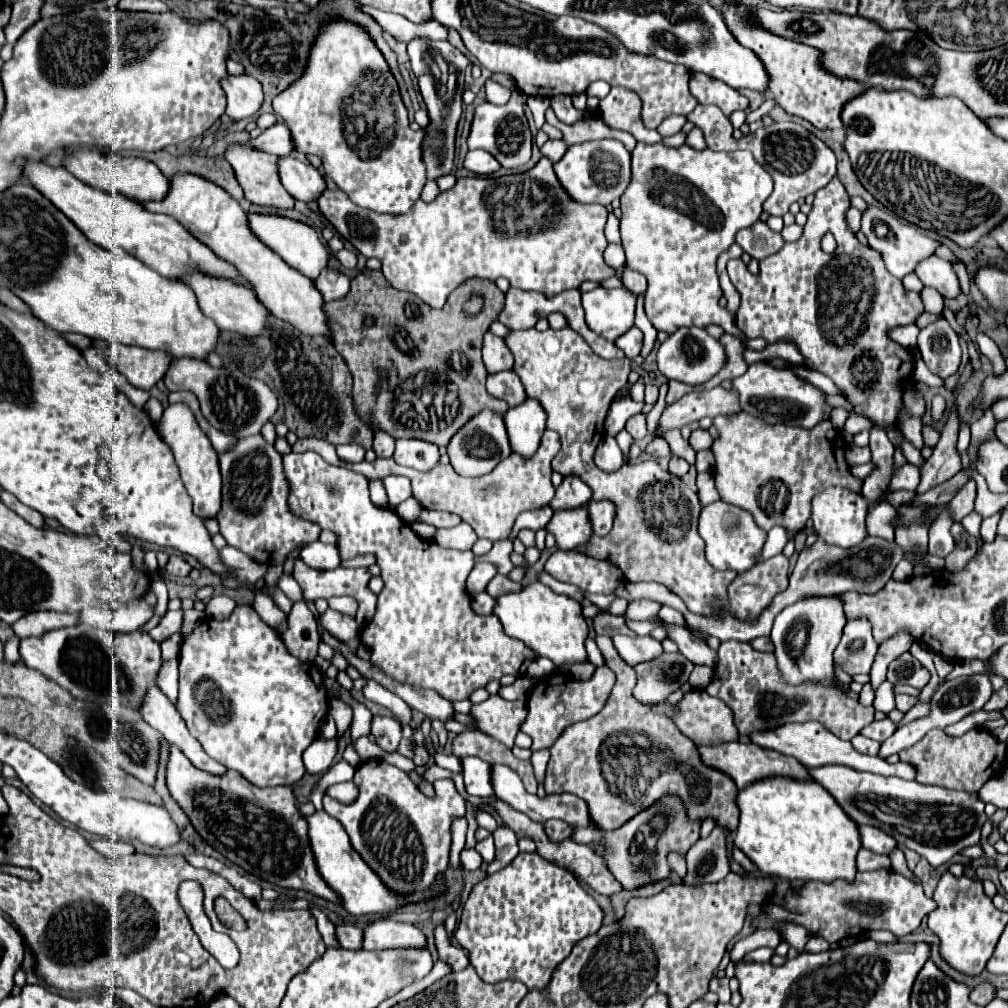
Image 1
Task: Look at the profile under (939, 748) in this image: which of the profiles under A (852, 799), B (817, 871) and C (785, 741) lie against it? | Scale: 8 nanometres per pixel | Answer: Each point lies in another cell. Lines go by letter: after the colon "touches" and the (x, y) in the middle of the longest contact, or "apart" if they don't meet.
A: touches (946, 786)
B: apart
C: touches (914, 765)

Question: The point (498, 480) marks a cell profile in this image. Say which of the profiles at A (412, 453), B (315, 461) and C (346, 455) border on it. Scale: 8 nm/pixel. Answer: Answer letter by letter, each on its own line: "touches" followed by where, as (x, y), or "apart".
A: touches (414, 468)
B: touches (332, 464)
C: touches (345, 461)

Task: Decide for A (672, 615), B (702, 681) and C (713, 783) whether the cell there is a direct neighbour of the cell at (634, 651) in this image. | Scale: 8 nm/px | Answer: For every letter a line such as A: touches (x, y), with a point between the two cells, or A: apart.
A: apart
B: apart
C: touches (619, 654)

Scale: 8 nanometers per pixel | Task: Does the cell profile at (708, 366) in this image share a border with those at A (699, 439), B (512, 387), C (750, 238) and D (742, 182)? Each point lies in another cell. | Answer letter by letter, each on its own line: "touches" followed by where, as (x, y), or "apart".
A: apart
B: apart
C: apart
D: touches (687, 326)

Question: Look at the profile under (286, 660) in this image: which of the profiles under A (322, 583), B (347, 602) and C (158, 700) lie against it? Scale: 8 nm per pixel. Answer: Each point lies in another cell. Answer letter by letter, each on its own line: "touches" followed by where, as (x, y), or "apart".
A: apart
B: apart
C: touches (199, 740)

